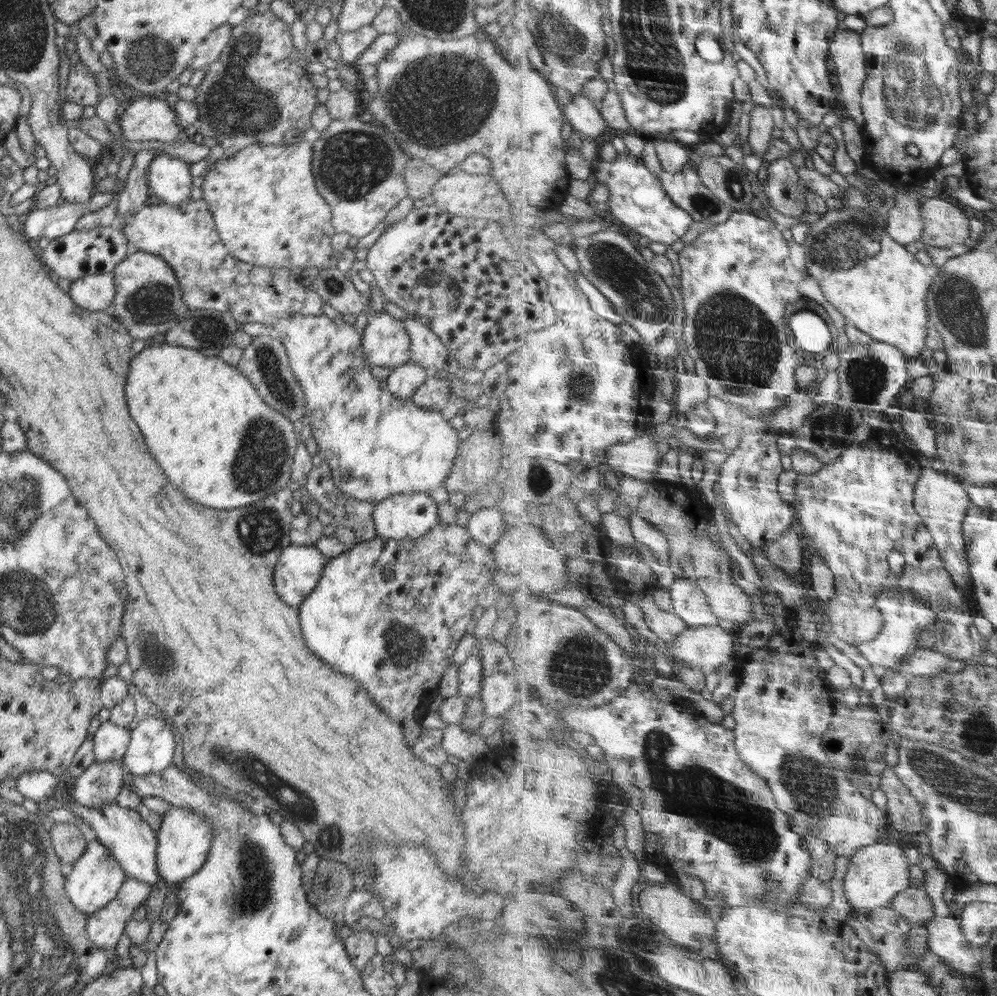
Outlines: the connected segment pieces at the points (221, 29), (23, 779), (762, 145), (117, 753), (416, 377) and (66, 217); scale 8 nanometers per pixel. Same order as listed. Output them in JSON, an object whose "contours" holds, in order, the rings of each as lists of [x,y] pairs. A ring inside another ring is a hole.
{"contours":[[[[224,23],[215,29],[200,43],[196,49],[195,58],[188,69],[192,72],[205,70],[209,64],[218,60],[220,53],[226,48],[228,41],[232,38],[231,25]]],[[[46,771],[22,773],[17,779],[17,788],[22,796],[36,802],[54,796],[54,788],[62,777]]],[[[756,105],[751,113],[751,135],[748,142],[753,148],[754,156],[763,157],[772,148],[775,139],[776,122],[772,116],[772,109]]],[[[110,720],[103,722],[92,738],[96,762],[120,761],[129,745],[130,737],[130,729],[118,726]]],[[[408,361],[389,371],[385,380],[387,389],[398,398],[410,399],[416,389],[426,380],[430,372],[418,364]]],[[[76,202],[76,203],[64,203],[62,206],[52,206],[48,210],[40,210],[38,208],[33,208],[26,216],[25,223],[21,223],[20,226],[25,224],[25,238],[30,241],[30,243],[37,243],[40,238],[55,239],[59,236],[68,234],[75,230],[76,222],[87,213],[87,202]]]]}

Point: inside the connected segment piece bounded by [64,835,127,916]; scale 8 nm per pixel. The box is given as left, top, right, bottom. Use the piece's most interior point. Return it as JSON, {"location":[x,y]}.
{"location":[94,879]}

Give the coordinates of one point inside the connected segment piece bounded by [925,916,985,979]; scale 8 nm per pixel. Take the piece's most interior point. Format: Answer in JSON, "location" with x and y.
{"location":[946,936]}

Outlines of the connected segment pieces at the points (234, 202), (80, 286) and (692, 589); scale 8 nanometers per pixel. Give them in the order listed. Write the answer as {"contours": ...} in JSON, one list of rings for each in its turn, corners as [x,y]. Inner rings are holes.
{"contours":[[[[308,141],[300,142],[294,145],[284,146],[272,146],[272,144],[250,144],[246,146],[244,150],[236,152],[236,155],[225,157],[222,160],[217,160],[213,167],[203,174],[203,183],[201,188],[203,190],[203,199],[208,204],[208,209],[212,213],[212,219],[214,219],[214,225],[218,231],[220,240],[224,243],[224,246],[228,249],[228,252],[235,256],[237,260],[243,260],[246,263],[255,264],[256,266],[263,266],[266,268],[288,268],[296,271],[303,270],[305,268],[318,268],[322,270],[324,268],[331,269],[336,267],[338,262],[338,253],[332,248],[331,240],[335,233],[335,228],[331,224],[331,209],[327,202],[317,193],[316,182],[314,182],[314,175],[312,174],[312,156],[314,156],[313,144]]],[[[84,275],[71,281],[67,293],[78,306],[86,310],[107,312],[111,309],[116,294],[114,275]]],[[[677,579],[671,586],[675,614],[679,615],[689,626],[717,626],[721,619],[714,613],[708,596],[696,580]]]]}

